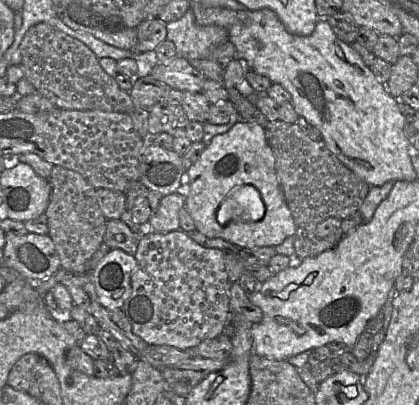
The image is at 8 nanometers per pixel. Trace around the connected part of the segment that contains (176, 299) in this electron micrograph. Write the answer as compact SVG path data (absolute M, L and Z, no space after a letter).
M182 230L143 233L134 254L137 266L131 275L131 294L121 310L135 335L149 345L191 350L225 331L231 320L230 288L224 251L204 247Z

